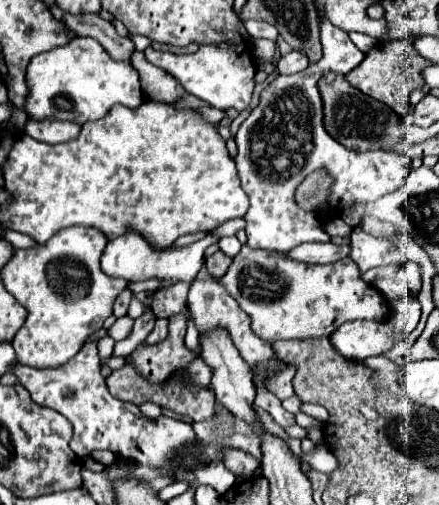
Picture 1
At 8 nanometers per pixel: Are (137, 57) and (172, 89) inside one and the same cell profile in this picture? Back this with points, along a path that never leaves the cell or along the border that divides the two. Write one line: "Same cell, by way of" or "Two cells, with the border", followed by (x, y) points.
Same cell, by way of (152, 75)

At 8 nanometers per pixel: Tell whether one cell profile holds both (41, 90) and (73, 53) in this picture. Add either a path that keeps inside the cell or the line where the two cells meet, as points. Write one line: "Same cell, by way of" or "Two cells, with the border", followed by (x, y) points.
Same cell, by way of (51, 68)

